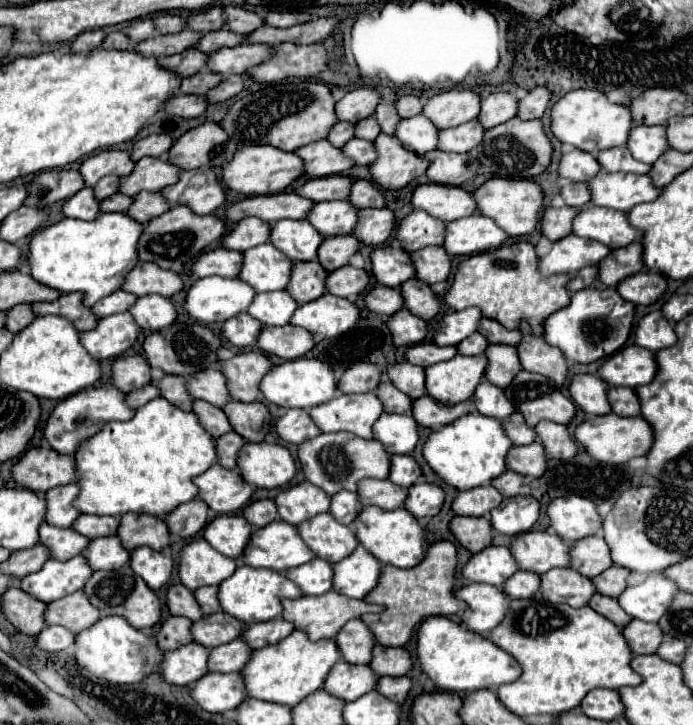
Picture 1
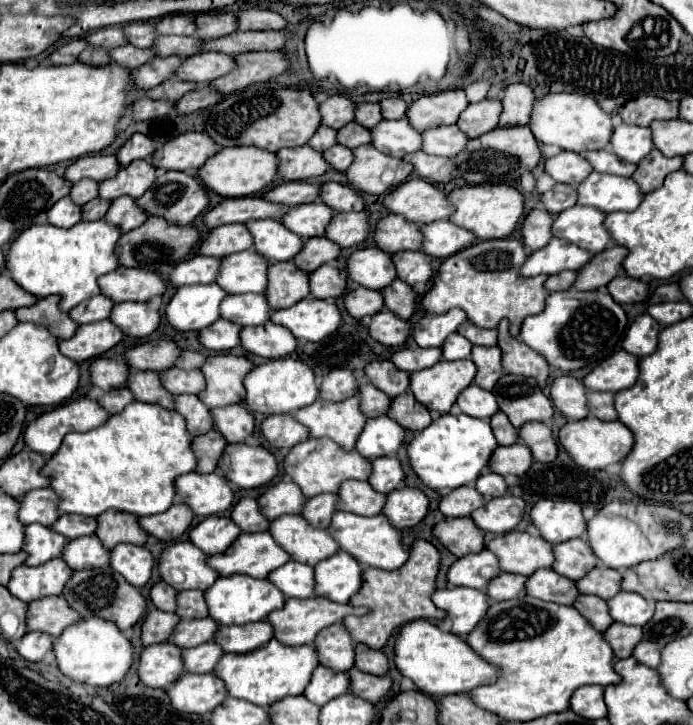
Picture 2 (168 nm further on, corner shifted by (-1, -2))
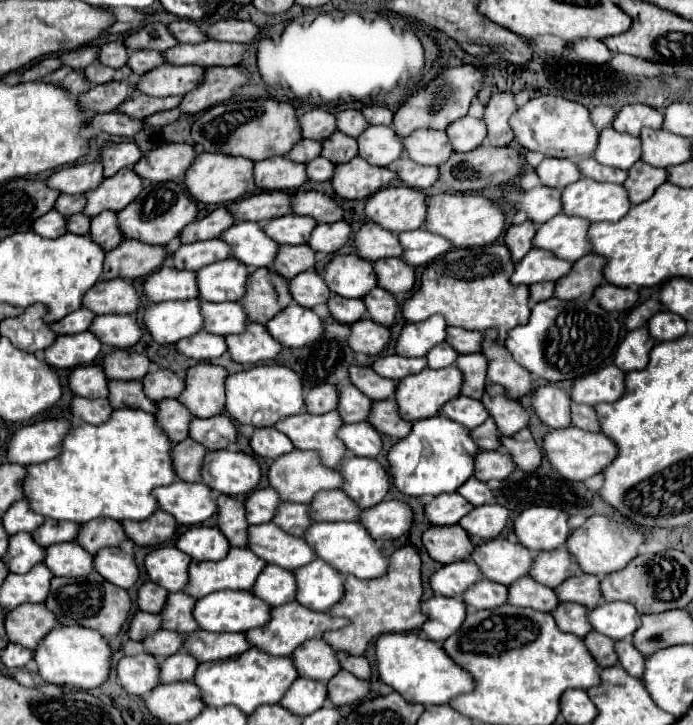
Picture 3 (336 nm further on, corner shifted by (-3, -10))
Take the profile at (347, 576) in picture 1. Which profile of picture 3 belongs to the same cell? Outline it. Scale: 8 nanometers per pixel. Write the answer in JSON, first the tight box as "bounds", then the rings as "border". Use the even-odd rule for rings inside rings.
{"bounds":[293,558,345,612],"border":[[[319,558],[305,564],[305,568],[293,570],[293,576],[297,584],[297,602],[317,612],[327,612],[345,592],[345,578]]]}

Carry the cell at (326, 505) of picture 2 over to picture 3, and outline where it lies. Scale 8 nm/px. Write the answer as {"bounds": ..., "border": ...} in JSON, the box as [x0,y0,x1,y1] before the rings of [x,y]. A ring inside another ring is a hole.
{"bounds":[273,502,313,536],"border":[[[283,502],[281,508],[277,510],[277,516],[273,518],[273,522],[293,534],[293,536],[303,536],[305,530],[313,524],[311,516],[309,516],[309,506],[307,504],[295,504],[295,502]]]}

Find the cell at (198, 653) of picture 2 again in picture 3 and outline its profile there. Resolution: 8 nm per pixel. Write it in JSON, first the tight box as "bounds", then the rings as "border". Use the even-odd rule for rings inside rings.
{"bounds":[159,652,199,684],"border":[[[177,652],[159,662],[159,682],[169,684],[169,682],[193,680],[197,666],[199,662],[193,656],[189,656],[187,652]]]}

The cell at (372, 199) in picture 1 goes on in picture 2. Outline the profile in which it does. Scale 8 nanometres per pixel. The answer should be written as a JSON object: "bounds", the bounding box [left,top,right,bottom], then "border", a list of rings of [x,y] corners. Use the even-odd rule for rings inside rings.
{"bounds":[321,182,365,212],"border":[[[327,182],[321,186],[321,200],[335,212],[365,210],[365,202],[363,202],[361,194],[355,188],[337,184],[337,182]]]}

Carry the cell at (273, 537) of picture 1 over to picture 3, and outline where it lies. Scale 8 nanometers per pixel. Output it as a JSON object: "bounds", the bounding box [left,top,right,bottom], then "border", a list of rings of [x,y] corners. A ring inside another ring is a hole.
{"bounds":[185,548,265,600],"border":[[[231,548],[223,560],[191,562],[185,594],[195,600],[217,590],[251,590],[265,562],[249,548]]]}

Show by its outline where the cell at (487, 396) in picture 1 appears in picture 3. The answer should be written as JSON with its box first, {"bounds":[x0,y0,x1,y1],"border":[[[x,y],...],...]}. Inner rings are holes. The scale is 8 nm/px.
{"bounds":[439,396,489,430],"border":[[[455,396],[453,400],[449,400],[449,404],[445,404],[445,408],[441,408],[439,414],[469,428],[469,430],[489,418],[483,404],[479,400],[473,400],[467,396]]]}

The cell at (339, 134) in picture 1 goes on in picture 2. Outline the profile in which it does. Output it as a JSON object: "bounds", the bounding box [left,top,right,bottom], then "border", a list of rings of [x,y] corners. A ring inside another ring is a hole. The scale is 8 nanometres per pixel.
{"bounds":[309,126,337,152],"border":[[[321,126],[315,134],[313,134],[313,138],[309,140],[309,146],[311,148],[315,148],[315,150],[319,150],[319,152],[325,152],[327,148],[331,148],[331,146],[335,146],[337,142],[335,142],[335,128],[327,128],[327,126]]]}

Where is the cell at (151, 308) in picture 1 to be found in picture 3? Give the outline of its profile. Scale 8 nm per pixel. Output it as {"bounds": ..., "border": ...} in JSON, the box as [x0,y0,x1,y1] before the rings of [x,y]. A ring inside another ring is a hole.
{"bounds":[89,314,143,350],"border":[[[107,314],[107,316],[95,316],[93,324],[89,326],[89,332],[93,332],[103,344],[123,350],[137,344],[143,330],[133,316]]]}

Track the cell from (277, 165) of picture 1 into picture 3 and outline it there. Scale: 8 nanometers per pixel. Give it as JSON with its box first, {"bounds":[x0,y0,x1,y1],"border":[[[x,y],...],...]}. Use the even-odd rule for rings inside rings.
{"bounds":[185,152,253,204],"border":[[[197,152],[193,164],[185,172],[185,186],[189,194],[203,204],[229,204],[253,190],[253,162],[241,156],[225,156],[221,152]]]}

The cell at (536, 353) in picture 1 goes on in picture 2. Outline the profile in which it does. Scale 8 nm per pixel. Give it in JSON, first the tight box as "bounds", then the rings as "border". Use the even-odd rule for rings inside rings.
{"bounds":[497,320,551,386],"border":[[[501,320],[497,326],[499,348],[503,350],[503,368],[507,374],[521,374],[535,378],[541,386],[547,384],[551,366],[527,344],[509,334],[509,322]]]}

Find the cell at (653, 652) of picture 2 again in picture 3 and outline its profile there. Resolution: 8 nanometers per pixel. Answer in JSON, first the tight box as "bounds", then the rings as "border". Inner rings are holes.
{"bounds":[615,638,645,678],"border":[[[631,638],[617,640],[617,642],[615,642],[615,652],[617,652],[617,658],[619,658],[621,668],[623,668],[629,676],[639,678],[639,676],[643,674],[643,668],[645,668],[645,656],[643,656],[641,652],[635,650]]]}

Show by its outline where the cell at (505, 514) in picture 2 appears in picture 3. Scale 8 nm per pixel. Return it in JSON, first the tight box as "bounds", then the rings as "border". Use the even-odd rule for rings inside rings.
{"bounds":[459,504,509,540],"border":[[[485,504],[485,506],[477,506],[477,508],[473,508],[473,512],[465,514],[459,520],[459,524],[471,538],[489,540],[489,538],[497,538],[505,530],[507,518],[509,518],[507,508],[503,508],[499,504]]]}

